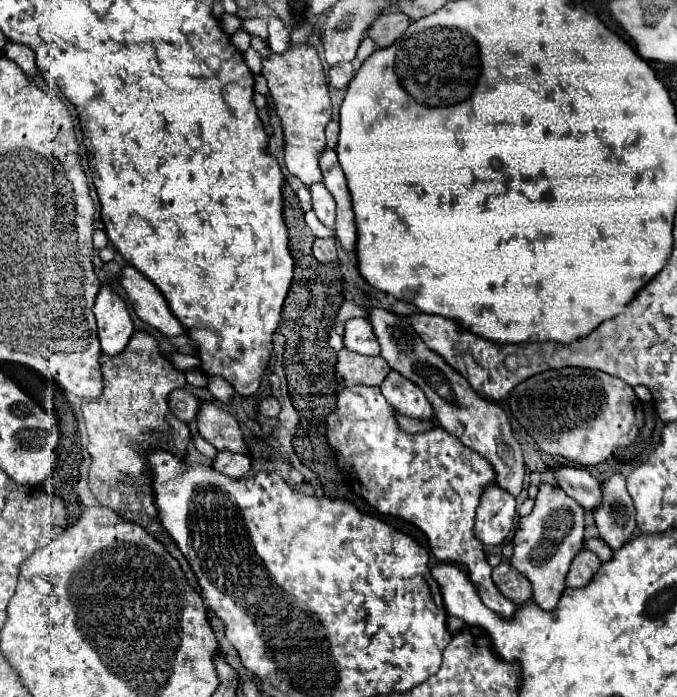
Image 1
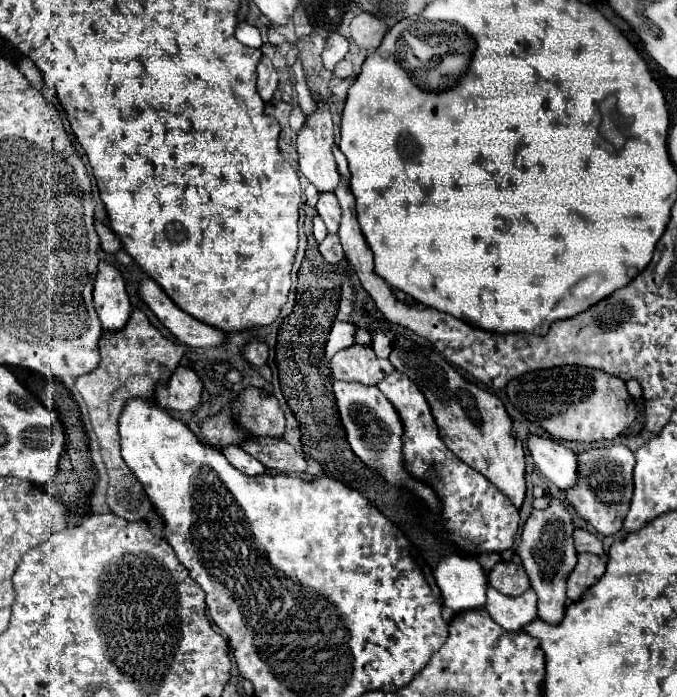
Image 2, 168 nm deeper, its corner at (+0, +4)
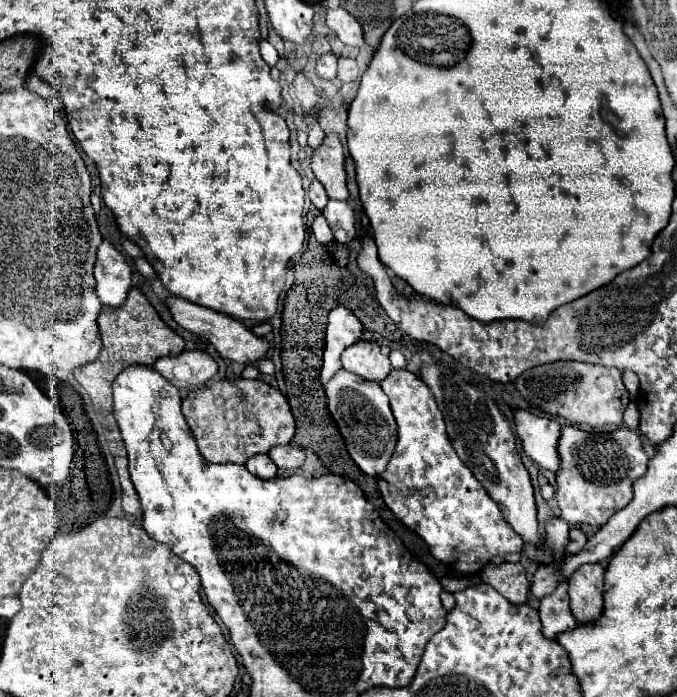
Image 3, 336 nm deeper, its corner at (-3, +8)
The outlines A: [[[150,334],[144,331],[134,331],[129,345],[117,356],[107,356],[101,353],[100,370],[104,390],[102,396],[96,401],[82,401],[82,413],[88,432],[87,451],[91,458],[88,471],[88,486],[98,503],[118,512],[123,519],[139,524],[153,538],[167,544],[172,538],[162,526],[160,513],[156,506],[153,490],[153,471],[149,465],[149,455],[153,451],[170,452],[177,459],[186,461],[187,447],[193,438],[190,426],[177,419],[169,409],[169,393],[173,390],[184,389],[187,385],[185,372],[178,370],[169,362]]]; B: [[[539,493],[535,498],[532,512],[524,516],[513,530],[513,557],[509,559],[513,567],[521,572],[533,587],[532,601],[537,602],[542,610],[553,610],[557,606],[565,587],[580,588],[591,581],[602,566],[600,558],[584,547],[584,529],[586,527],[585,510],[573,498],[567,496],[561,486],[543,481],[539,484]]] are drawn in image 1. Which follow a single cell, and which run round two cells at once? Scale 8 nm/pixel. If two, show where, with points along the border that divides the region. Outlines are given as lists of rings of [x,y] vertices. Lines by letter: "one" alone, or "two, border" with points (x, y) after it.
A: one
B: two, border (584, 547), (572, 558), (569, 564), (565, 577), (566, 586)

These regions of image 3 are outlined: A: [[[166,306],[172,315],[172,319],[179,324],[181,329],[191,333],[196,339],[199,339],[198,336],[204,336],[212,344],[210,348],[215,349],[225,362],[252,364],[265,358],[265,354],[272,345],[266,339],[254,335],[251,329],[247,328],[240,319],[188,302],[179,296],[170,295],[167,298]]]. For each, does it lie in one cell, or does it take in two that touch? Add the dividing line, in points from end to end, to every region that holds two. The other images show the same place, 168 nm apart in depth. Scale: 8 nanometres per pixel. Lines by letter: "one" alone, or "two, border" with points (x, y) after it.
A: one

